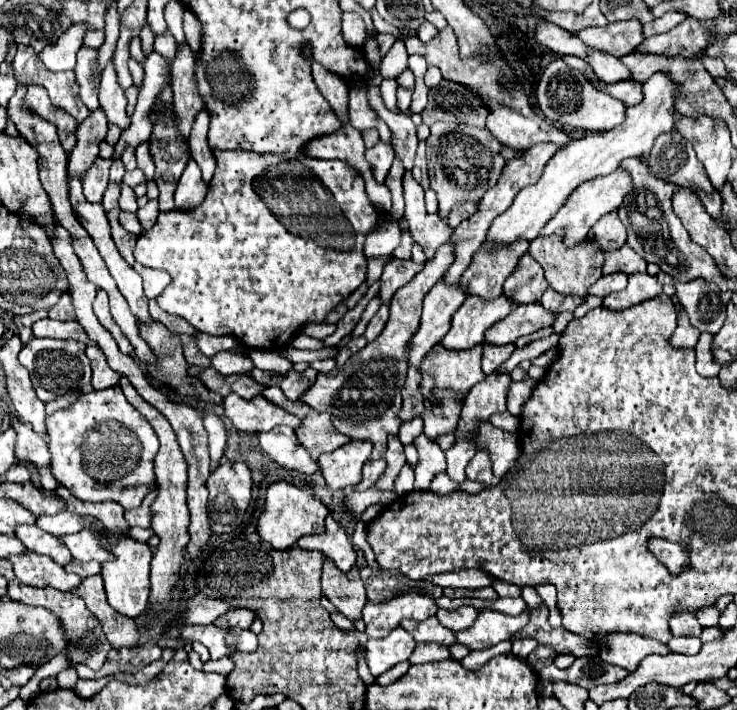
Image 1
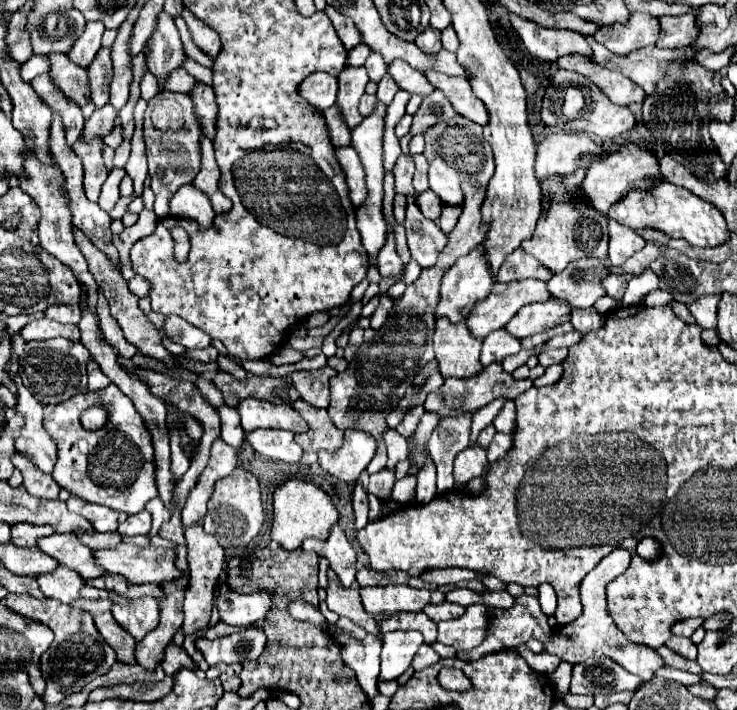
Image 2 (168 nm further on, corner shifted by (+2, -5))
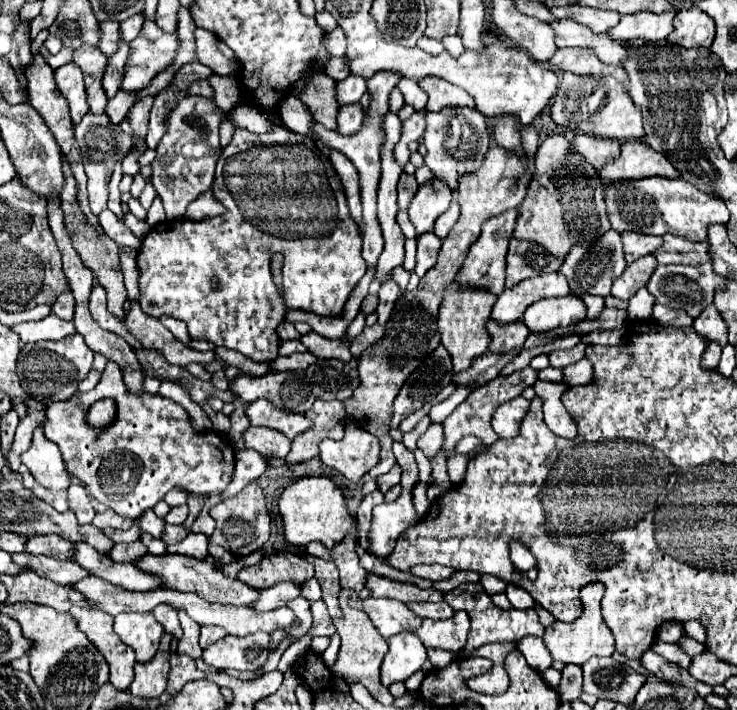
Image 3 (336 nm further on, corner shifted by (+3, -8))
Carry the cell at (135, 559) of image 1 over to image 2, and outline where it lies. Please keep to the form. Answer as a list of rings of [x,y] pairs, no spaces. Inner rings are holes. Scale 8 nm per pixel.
[[[138,598],[128,606],[112,604],[116,622],[138,642],[160,622],[160,608],[154,598]]]

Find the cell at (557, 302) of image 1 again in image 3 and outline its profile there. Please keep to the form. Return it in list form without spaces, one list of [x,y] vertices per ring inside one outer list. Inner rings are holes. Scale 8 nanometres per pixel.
[[[607,231],[607,235],[601,237],[601,241],[597,241],[597,245],[593,249],[585,249],[585,247],[573,247],[571,253],[567,255],[567,259],[563,261],[559,273],[567,277],[569,281],[569,289],[573,295],[577,297],[585,297],[585,295],[599,295],[599,297],[607,297],[611,291],[611,283],[613,279],[617,279],[623,271],[625,271],[625,257],[623,257],[623,247],[621,247],[621,237],[617,231]]]

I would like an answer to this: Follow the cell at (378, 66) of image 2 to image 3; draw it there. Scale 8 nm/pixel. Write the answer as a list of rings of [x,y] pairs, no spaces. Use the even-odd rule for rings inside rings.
[[[349,75],[347,79],[337,83],[337,101],[341,105],[355,103],[361,99],[361,95],[367,91],[367,79],[361,75]]]

